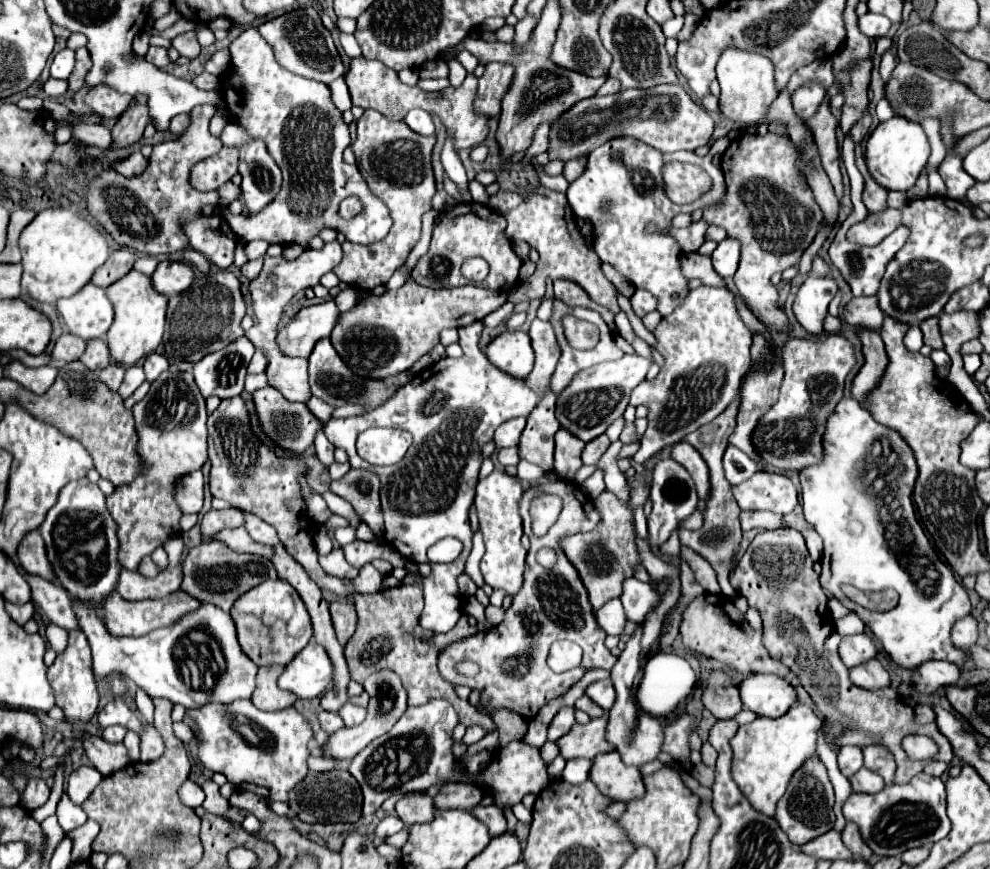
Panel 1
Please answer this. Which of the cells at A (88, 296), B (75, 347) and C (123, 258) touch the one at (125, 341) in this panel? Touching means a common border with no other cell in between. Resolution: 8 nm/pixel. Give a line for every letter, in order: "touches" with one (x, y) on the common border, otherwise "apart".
A: touches (113, 311)
B: apart
C: touches (119, 278)

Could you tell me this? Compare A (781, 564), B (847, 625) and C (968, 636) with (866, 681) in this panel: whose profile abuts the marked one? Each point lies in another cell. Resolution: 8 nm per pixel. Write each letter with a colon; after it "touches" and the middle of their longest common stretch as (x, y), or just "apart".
A: touches (862, 687)
B: apart
C: apart

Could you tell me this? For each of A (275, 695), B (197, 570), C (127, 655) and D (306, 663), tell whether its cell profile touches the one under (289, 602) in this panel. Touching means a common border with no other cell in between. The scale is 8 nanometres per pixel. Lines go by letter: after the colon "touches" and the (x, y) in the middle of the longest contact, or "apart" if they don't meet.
A: touches (272, 664)
B: touches (250, 589)
C: touches (239, 642)
D: touches (299, 652)

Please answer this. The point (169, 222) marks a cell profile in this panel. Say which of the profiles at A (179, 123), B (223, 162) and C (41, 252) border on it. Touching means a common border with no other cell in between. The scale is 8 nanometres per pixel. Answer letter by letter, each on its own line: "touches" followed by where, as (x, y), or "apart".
A: touches (187, 126)
B: touches (196, 163)
C: touches (94, 223)

